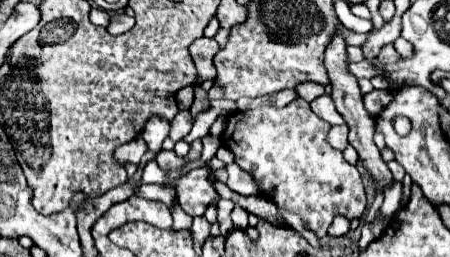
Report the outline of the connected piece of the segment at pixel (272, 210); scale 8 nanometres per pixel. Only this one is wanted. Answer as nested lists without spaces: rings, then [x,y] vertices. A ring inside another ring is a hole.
[[[211,177],[211,182],[221,198],[229,199],[233,201],[233,203],[241,205],[243,209],[247,209],[249,213],[257,215],[259,219],[263,219],[263,221],[267,221],[267,223],[271,223],[271,225],[289,227],[289,225],[283,221],[281,213],[277,211],[275,203],[273,203],[269,197],[263,197],[263,195],[257,195],[257,197],[243,197],[243,195],[231,191],[225,183],[217,181],[215,177]]]

